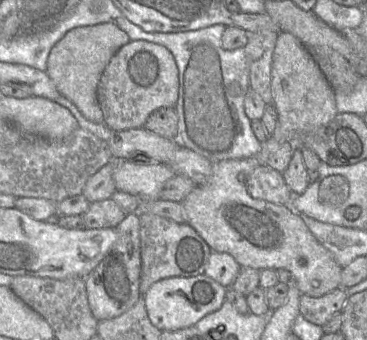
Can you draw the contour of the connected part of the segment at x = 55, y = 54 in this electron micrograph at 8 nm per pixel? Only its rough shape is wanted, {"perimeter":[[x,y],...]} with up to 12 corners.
{"perimeter":[[102,23],[67,32],[47,75],[93,123],[101,74],[129,36]]}

